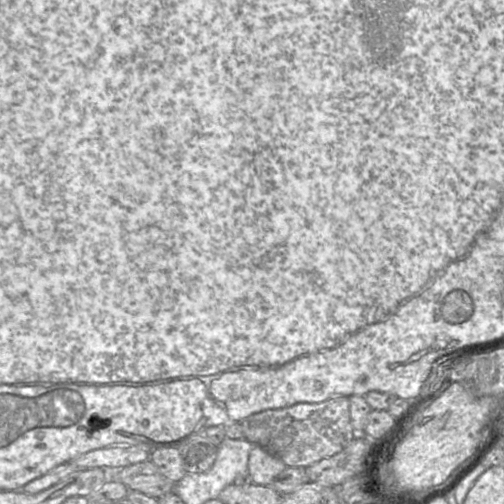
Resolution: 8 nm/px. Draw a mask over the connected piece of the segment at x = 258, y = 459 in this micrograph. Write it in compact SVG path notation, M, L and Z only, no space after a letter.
M253 445L248 458L248 473L252 483L269 486L286 467L278 456L259 445Z

